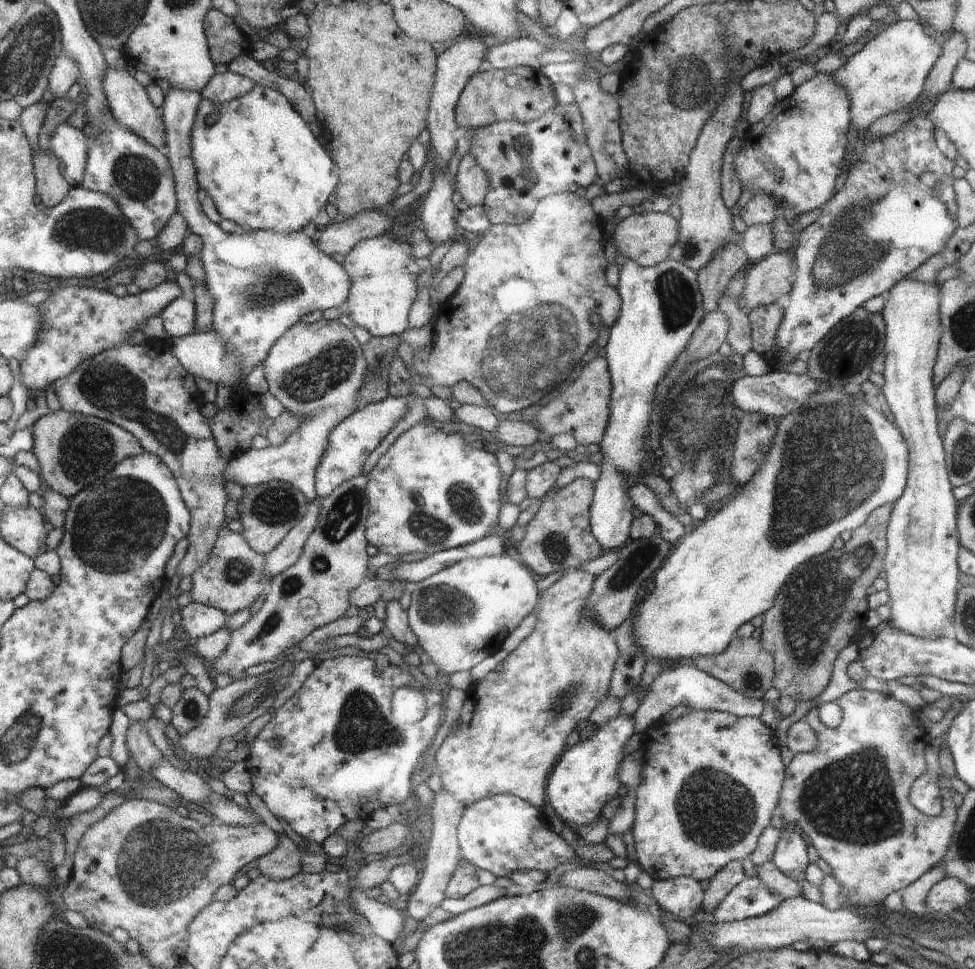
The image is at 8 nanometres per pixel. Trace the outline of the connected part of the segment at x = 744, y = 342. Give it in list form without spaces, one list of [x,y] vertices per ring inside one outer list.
[[[728,289],[724,290],[724,294],[718,300],[718,312],[728,316],[730,326],[725,341],[730,344],[731,352],[743,357],[752,348],[751,326],[747,312],[739,307]]]

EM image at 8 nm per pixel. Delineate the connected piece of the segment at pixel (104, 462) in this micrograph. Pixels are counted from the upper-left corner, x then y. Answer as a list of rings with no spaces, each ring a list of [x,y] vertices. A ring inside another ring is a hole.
[[[63,408],[59,411],[50,411],[42,416],[34,427],[36,447],[33,452],[39,459],[43,478],[50,488],[71,499],[77,497],[82,491],[92,489],[95,485],[103,482],[106,476],[110,472],[114,472],[124,460],[146,454],[141,440],[138,440],[134,433],[126,430],[123,426],[92,415],[65,411]]]

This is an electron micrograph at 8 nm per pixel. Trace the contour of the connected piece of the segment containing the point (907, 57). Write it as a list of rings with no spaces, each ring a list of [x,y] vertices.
[[[896,19],[894,24],[849,57],[833,75],[834,80],[849,92],[854,123],[851,130],[857,134],[881,116],[906,110],[924,94],[930,71],[941,56],[941,44],[942,41],[926,32],[918,20]]]

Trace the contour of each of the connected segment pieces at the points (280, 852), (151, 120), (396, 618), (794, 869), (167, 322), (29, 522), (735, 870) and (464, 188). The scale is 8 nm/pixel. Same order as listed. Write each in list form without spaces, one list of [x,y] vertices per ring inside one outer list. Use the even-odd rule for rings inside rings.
[[[282,834],[278,846],[257,860],[257,867],[262,875],[274,880],[289,879],[302,870],[303,853],[294,841]]]
[[[109,66],[108,74],[105,80],[106,94],[109,96],[112,112],[118,117],[126,128],[133,129],[142,138],[145,138],[150,144],[154,144],[156,148],[160,148],[162,152],[169,153],[168,135],[166,134],[166,123],[164,122],[163,107],[154,104],[154,100],[150,98],[146,86],[140,84],[140,80],[136,80],[126,68],[112,68]]]
[[[388,602],[386,605],[385,628],[390,631],[396,645],[405,652],[415,652],[417,635],[410,628],[409,613],[400,606],[400,602]]]
[[[783,827],[780,828],[780,832],[782,834],[778,838],[772,862],[778,866],[778,870],[781,870],[784,876],[800,883],[805,880],[804,872],[810,864],[806,851],[808,843],[797,829]]]
[[[184,296],[177,298],[161,314],[166,330],[174,338],[182,338],[196,333],[198,307],[196,302],[186,300]]]
[[[6,506],[1,525],[6,542],[15,549],[34,558],[47,550],[50,530],[46,528],[44,514],[34,506]]]
[[[734,860],[729,863],[722,871],[718,871],[712,879],[709,880],[708,888],[704,892],[703,906],[708,912],[716,910],[716,904],[720,904],[720,900],[724,900],[726,895],[737,884],[746,878],[743,869],[742,860]]]
[[[462,156],[456,174],[456,187],[468,206],[483,205],[489,194],[490,178],[474,156]]]

